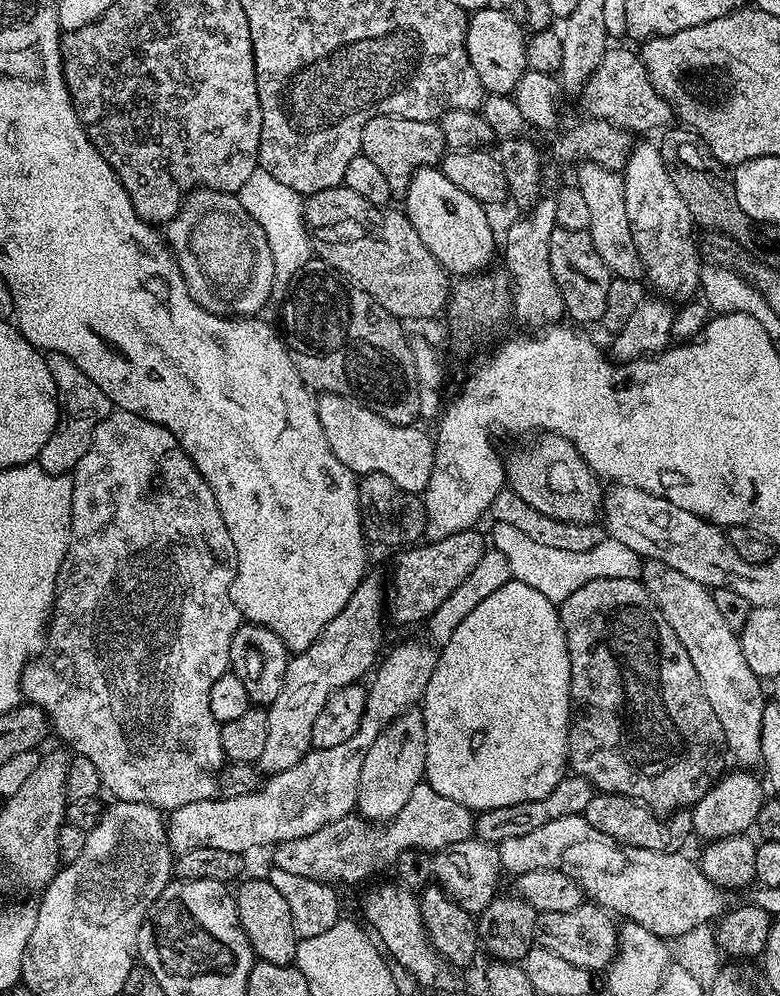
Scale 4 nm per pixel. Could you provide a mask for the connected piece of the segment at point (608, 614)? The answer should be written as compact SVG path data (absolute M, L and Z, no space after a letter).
M594 578L586 582L586 586L578 586L578 590L570 594L570 598L566 598L558 605L558 611L560 625L566 638L566 650L570 658L572 716L568 719L568 762L571 771L589 780L596 792L609 792L631 800L638 800L648 805L657 814L671 814L681 811L685 806L697 804L721 775L720 756L716 752L725 751L724 735L718 717L714 714L714 706L710 706L702 690L698 670L694 670L694 662L690 662L690 654L686 654L686 646L678 642L678 634L670 630L670 622L666 622L654 598L650 598L650 594L644 589L639 579Z

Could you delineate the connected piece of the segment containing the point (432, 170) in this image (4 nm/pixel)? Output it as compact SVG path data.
M436 166L417 168L412 173L412 181L402 194L403 211L408 221L418 230L422 246L434 254L434 258L445 272L453 277L469 276L471 272L485 271L498 256L498 236L492 233L492 224L488 221L489 209L480 201L458 190L450 178Z

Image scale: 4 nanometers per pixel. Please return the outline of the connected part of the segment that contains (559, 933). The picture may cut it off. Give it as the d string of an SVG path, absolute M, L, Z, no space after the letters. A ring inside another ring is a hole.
M585 902L580 904L574 910L562 910L561 912L541 912L537 915L536 925L534 926L534 934L532 935L535 947L545 948L546 950L550 950L550 954L558 954L558 958L563 958L565 962L574 962L574 966L582 966L583 968L587 968L589 972L593 974L603 973L605 969L607 969L608 965L612 963L613 960L616 959L616 949L618 947L618 928L614 923L612 925L613 917L609 915L609 913L605 912L603 908L600 907L599 904L595 902Z

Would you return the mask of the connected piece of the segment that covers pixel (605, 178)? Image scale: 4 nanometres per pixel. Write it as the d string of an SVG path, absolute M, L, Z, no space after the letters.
M587 162L581 163L576 170L575 183L580 189L582 198L586 198L586 207L590 210L590 226L587 233L592 237L594 250L598 250L602 262L606 262L608 271L613 277L643 281L644 263L634 246L630 222L626 218L623 175L619 171Z

